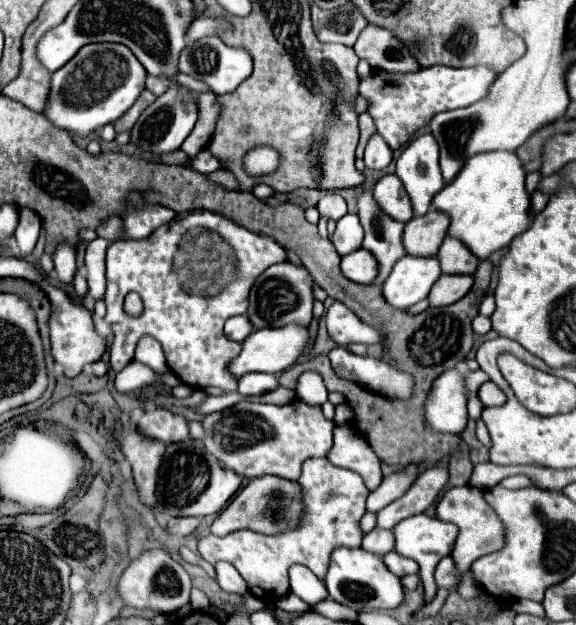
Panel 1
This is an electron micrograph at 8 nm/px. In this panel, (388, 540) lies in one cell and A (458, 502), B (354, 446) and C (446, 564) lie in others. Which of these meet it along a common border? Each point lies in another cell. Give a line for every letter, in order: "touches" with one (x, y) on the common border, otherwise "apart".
A: apart
B: apart
C: apart

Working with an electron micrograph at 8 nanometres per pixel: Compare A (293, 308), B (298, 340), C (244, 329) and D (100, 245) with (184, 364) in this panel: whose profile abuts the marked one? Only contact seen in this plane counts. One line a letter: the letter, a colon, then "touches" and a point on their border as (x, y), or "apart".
A: touches (254, 282)
B: touches (231, 363)
C: touches (227, 334)
D: touches (105, 270)

